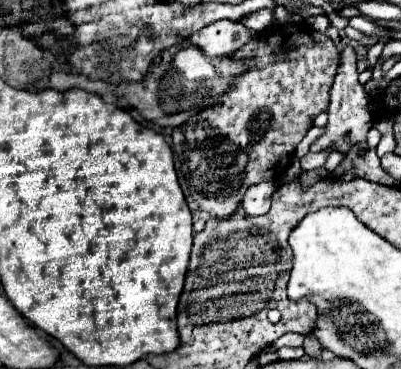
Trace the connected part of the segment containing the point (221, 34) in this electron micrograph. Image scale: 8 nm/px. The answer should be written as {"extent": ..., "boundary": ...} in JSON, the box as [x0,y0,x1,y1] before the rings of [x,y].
{"extent":[188,19,254,57],"boundary":[[[222,19],[218,23],[212,23],[210,27],[204,27],[198,33],[190,35],[188,43],[200,47],[210,57],[216,57],[216,55],[228,57],[238,47],[244,47],[252,37],[254,37],[254,33],[250,33],[242,23]]]}

